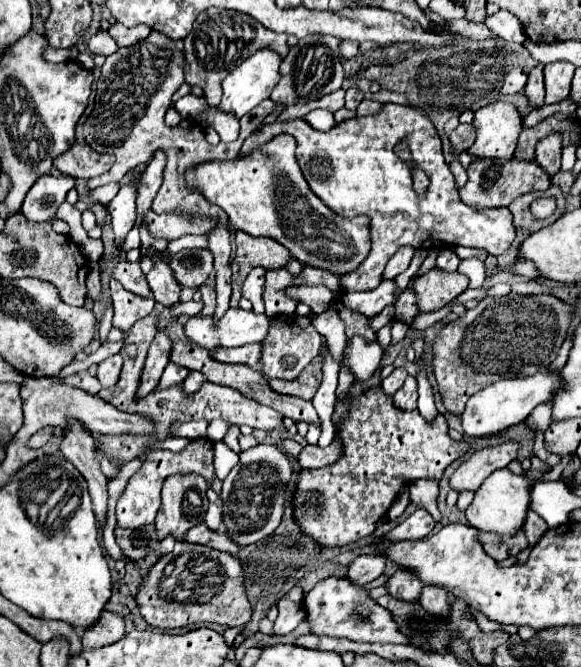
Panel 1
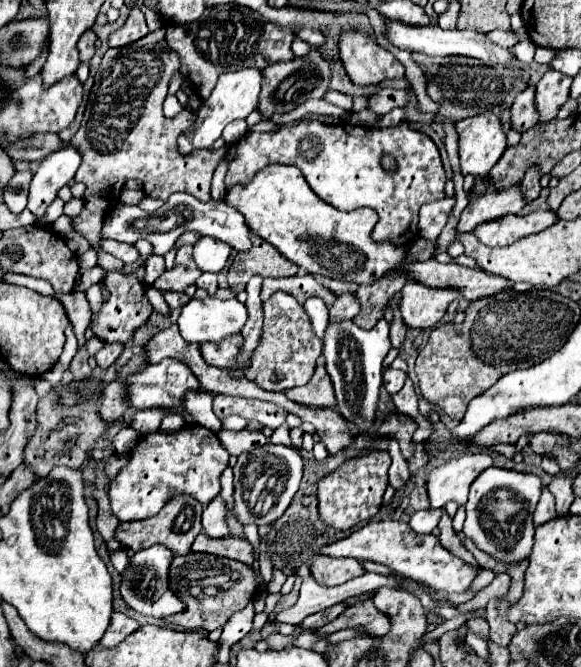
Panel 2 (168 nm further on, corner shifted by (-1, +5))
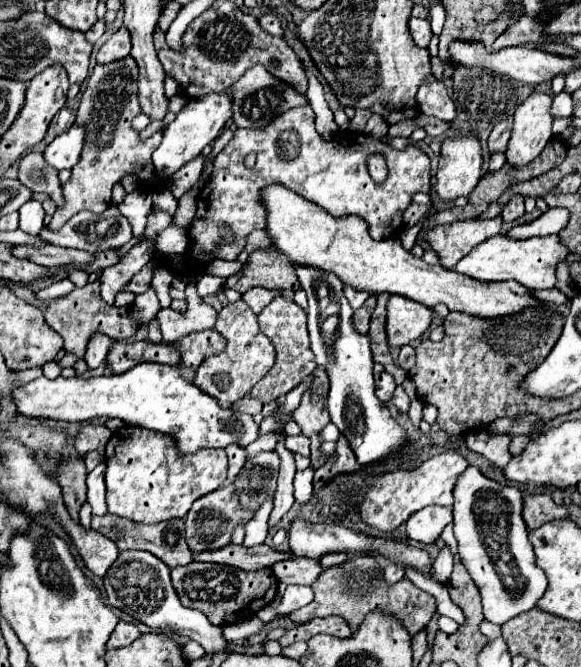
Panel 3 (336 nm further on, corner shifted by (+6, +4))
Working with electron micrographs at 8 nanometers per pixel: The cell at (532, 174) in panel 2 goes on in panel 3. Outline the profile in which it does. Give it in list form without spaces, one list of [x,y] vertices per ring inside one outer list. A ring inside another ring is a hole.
[[[512,197],[510,203],[502,209],[502,221],[516,221],[524,215],[524,199]]]

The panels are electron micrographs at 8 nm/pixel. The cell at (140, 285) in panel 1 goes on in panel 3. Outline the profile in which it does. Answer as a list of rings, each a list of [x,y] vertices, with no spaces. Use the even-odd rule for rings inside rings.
[[[16,245],[12,249],[12,255],[18,259],[30,259],[32,263],[44,265],[44,267],[58,267],[58,265],[68,265],[68,263],[84,263],[90,261],[92,253],[78,251],[78,249],[62,249],[54,245]]]

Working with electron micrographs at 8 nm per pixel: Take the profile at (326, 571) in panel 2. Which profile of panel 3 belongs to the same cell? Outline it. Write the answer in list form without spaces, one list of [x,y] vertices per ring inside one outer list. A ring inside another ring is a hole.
[[[292,557],[280,563],[274,563],[270,567],[272,575],[288,585],[312,585],[318,579],[318,573],[322,571],[320,563],[316,559],[308,557]]]

